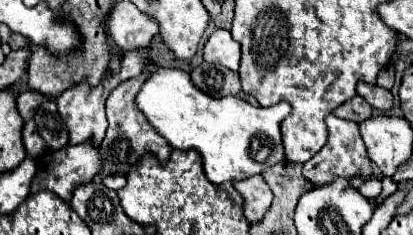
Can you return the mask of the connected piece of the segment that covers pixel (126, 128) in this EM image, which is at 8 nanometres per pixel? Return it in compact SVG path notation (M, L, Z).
M145 71L135 77L135 79L129 79L129 81L123 81L121 85L117 85L113 89L113 93L109 95L107 99L107 119L109 119L109 127L107 127L107 135L99 147L99 155L101 155L101 173L97 173L93 179L95 181L103 181L105 177L111 177L111 175L127 175L129 169L145 155L145 153L153 153L159 161L167 161L169 155L171 155L171 147L165 139L161 139L161 135L147 123L145 115L139 113L139 109L135 107L135 95L137 91L141 89L145 81Z

